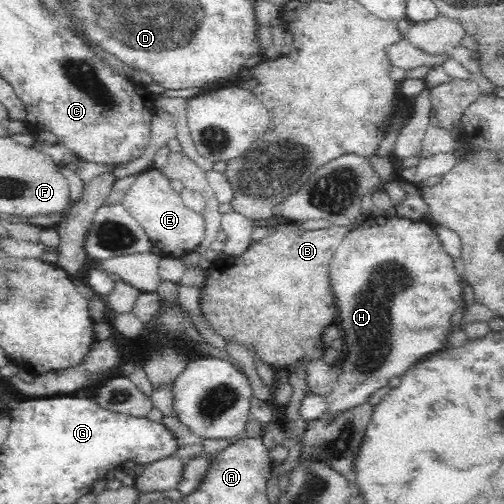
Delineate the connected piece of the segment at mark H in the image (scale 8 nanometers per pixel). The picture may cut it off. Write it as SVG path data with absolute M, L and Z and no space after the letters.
M386 214L384 216L368 215L360 224L357 224L354 229L350 229L346 233L346 236L343 236L342 242L340 242L334 252L332 252L332 258L330 258L329 263L330 284L336 300L336 306L338 306L338 318L340 318L339 329L341 331L344 330L344 332L342 332L342 350L339 351L338 358L333 363L334 366L340 366L340 369L338 373L335 374L331 391L325 395L327 408L323 417L320 419L320 421L324 423L324 427L335 423L335 420L339 419L347 410L368 403L370 396L379 388L390 384L390 378L393 376L400 377L403 372L406 372L408 368L412 368L415 363L422 361L425 357L428 357L429 354L438 352L449 345L448 338L454 329L451 324L452 314L456 312L457 308L464 306L464 299L462 298L464 279L456 273L454 258L444 248L439 234L430 220L416 220L415 218L406 218L399 214L394 214L394 216L388 216Z

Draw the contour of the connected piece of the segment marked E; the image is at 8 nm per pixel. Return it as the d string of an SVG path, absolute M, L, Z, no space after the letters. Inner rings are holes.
M151 167L144 170L136 175L135 182L121 203L139 220L153 246L162 252L162 256L178 258L198 248L206 234L206 221L203 213L186 206L181 193L170 185L170 181L159 169Z

